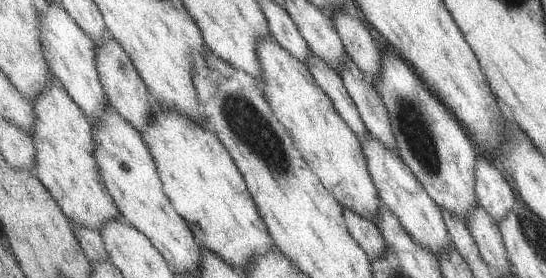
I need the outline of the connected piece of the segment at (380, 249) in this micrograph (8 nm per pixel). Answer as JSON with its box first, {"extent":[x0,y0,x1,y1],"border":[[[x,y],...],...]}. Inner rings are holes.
{"extent":[343,210,387,262],"border":[[[344,210],[343,216],[345,216],[347,231],[372,262],[387,254],[387,244],[383,234],[378,231],[373,222],[363,220],[361,216],[355,216],[348,210]]]}

